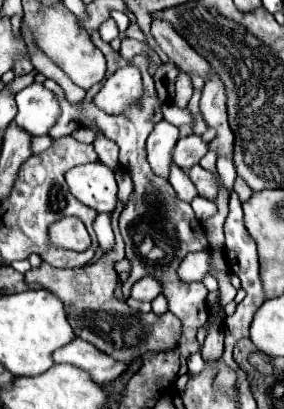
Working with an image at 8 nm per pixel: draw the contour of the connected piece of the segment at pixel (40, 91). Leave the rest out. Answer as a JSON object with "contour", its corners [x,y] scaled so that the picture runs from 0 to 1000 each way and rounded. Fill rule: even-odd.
{"contour":[[[113,203],[106,213],[56,227],[63,281],[56,306],[113,330],[162,330],[211,281],[204,247],[155,208]]]}

